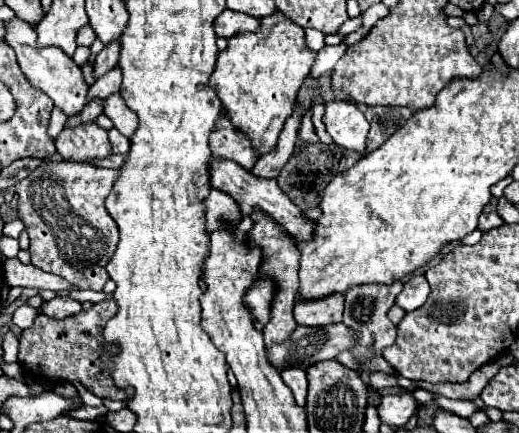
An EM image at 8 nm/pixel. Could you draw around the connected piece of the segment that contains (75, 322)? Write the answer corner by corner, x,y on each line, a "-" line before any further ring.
105,300
105,302
93,304
89,310
81,310
79,314
67,316
63,320
55,320
45,314
39,314
35,318
33,326
23,330
23,334
21,334
19,364
35,380
39,380
39,374
41,374
41,378
45,378
49,382
81,382
89,390
87,392
85,388
79,388
79,384
77,384
77,390
79,390
85,406
103,406
101,398
119,400
119,402
127,404
127,400
131,400
135,390
133,388
125,388
125,390
117,388
113,384
107,368
103,368
99,364
103,363
101,362
103,350
111,350
113,354
119,352
119,348
115,344
105,346
105,341
99,341
99,332
105,328
107,320
111,320
117,314
117,310
119,310
119,306
115,300

